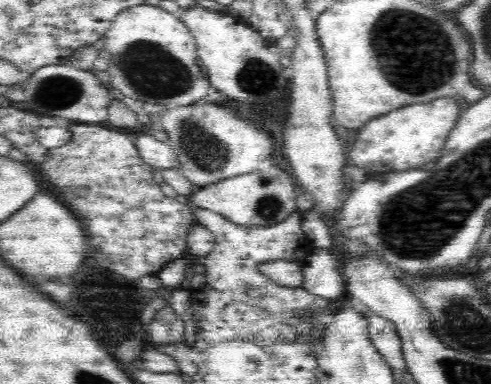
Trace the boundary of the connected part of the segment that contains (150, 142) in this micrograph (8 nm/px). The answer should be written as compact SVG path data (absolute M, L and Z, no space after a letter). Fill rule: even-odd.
M137 135L136 148L139 152L139 158L153 169L178 169L179 162L173 148L168 142L158 141L153 135Z

